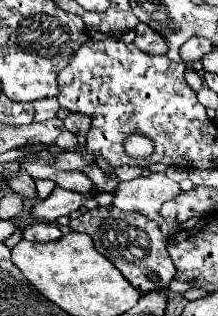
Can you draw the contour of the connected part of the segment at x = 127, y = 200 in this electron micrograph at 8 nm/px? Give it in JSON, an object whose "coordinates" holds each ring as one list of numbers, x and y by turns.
{"coordinates":[[149,174,149,176,139,176,135,180,129,180,129,182,119,182,117,190,113,192,113,204,119,210,139,212,139,214,159,222,163,234,172,237,183,227,168,225,161,218,159,210,161,210,163,202,177,196,179,192,181,192,179,184,169,180,165,174]]}

